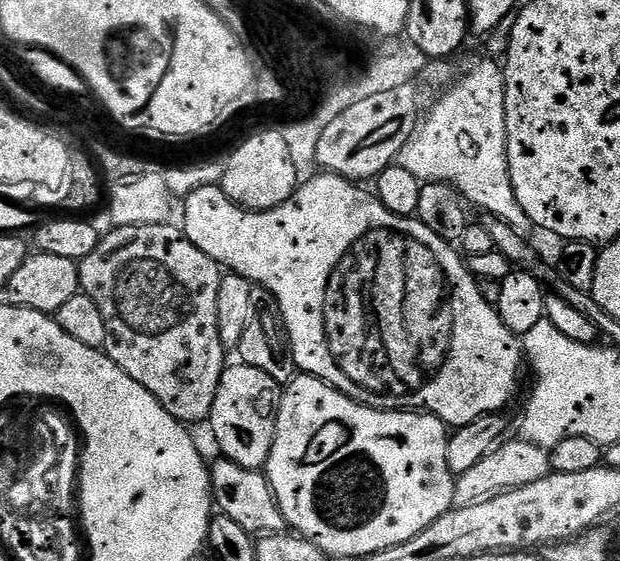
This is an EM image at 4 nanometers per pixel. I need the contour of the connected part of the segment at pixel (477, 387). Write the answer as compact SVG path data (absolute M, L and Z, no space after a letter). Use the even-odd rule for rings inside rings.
M318 173L314 179L301 184L287 203L281 203L271 211L248 211L237 207L218 185L189 192L184 206L181 226L186 239L192 241L196 249L212 257L219 268L268 289L268 293L276 297L290 334L294 365L299 372L315 375L329 387L366 407L374 407L377 411L421 411L436 416L450 429L467 427L485 415L505 412L505 407L513 401L518 374L524 368L519 336L502 323L497 306L484 301L478 288L479 280L470 272L467 260L419 218L392 213L379 201L377 194L333 173ZM369 235L370 247L360 248L358 255L346 260L346 254ZM362 263L370 263L370 287L374 292L369 295L362 287L352 288L350 295L354 304L350 311L335 313L333 331L326 327L330 278L338 271L342 279L358 279L362 275ZM393 279L394 299L385 291L386 283ZM393 307L394 328L386 327L382 331L376 320L366 320L370 311L378 315ZM381 335L382 343L374 343Z

